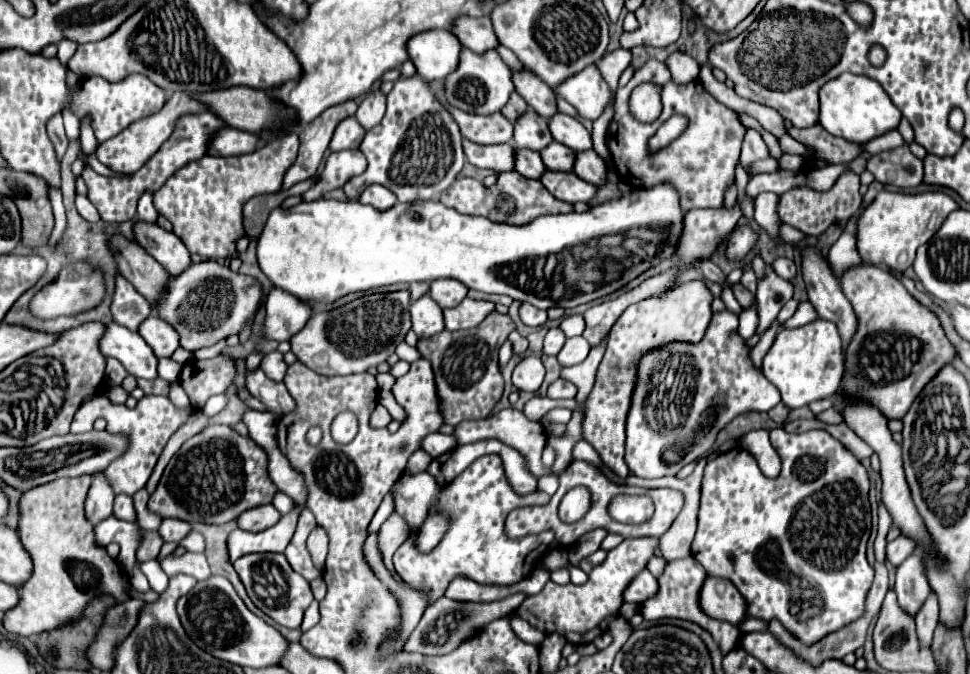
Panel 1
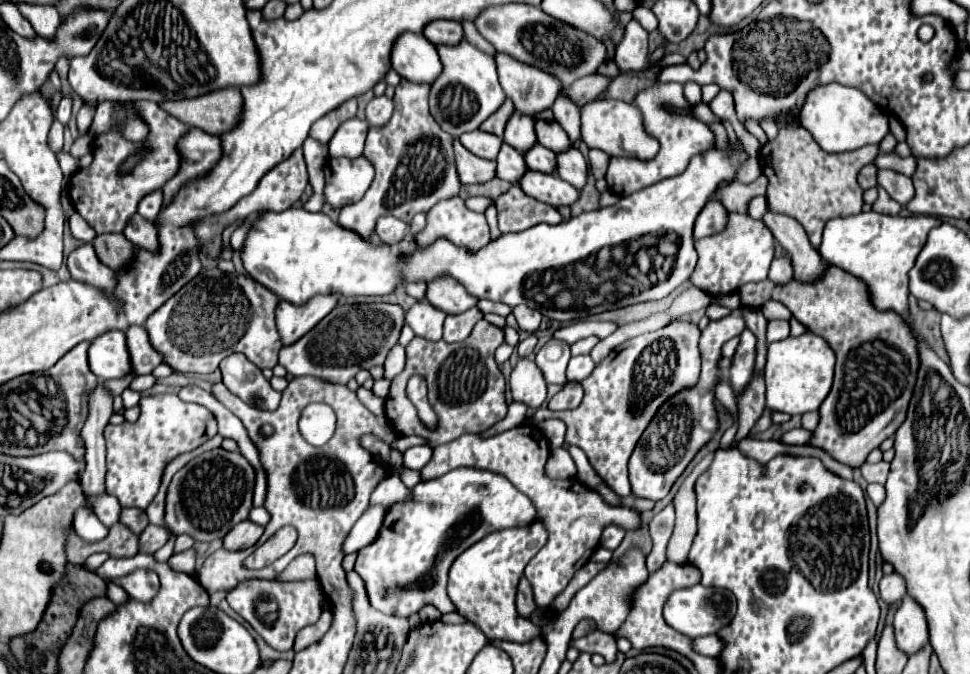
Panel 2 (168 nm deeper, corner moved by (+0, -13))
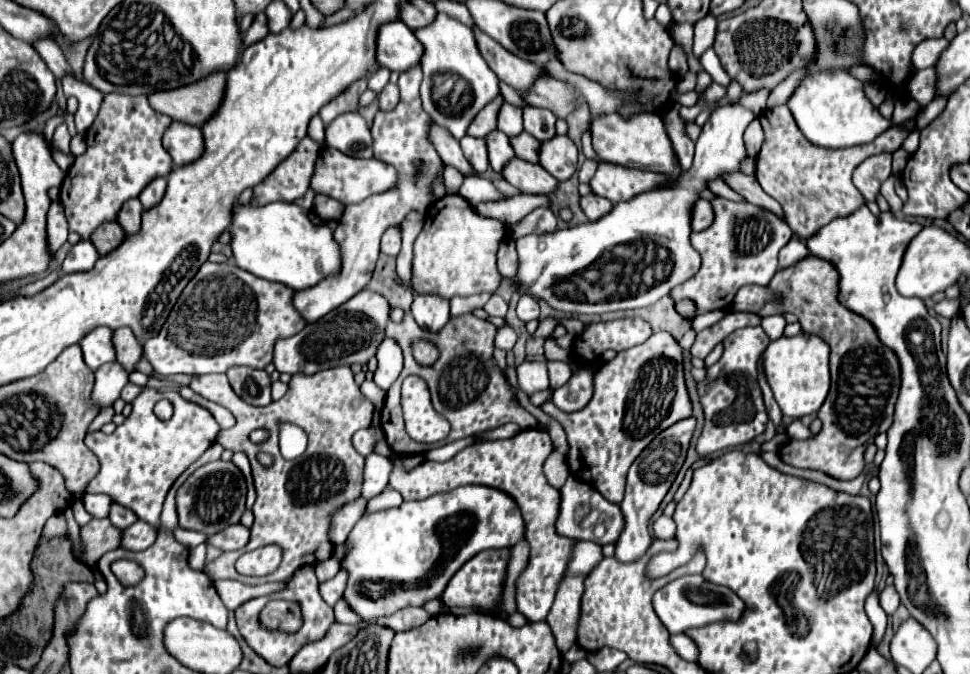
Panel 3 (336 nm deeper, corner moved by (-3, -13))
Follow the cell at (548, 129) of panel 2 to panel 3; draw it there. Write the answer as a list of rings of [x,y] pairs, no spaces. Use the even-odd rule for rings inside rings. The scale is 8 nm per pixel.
[[[523,107],[523,127],[535,139],[551,139],[555,135],[555,115],[549,109],[541,107]]]

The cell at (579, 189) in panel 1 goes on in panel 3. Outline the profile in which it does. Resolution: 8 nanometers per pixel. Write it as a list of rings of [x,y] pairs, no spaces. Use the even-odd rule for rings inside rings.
[[[513,157],[511,161],[505,163],[501,175],[521,193],[531,193],[531,195],[545,195],[555,191],[557,179],[553,179],[541,165],[529,163],[523,159]]]

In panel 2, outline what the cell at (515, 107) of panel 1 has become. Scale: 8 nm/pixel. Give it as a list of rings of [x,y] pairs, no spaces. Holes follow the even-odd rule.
[[[506,99],[506,103],[502,105],[502,109],[496,111],[494,115],[490,115],[490,119],[486,119],[486,123],[482,123],[482,129],[502,137],[504,135],[504,127],[506,127],[506,123],[508,123],[508,119],[510,119],[512,113],[514,113],[514,105],[510,103],[510,99]]]

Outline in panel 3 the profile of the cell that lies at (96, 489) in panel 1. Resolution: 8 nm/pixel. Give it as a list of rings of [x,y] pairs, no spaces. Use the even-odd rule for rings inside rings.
[[[105,363],[95,371],[95,387],[93,387],[93,401],[99,407],[113,405],[119,399],[121,389],[127,385],[129,373],[121,367],[121,363]]]

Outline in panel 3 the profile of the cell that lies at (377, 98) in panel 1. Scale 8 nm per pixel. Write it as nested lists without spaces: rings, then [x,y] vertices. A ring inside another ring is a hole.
[[[387,83],[377,99],[379,99],[381,111],[391,111],[399,103],[399,87],[393,85],[393,83]]]

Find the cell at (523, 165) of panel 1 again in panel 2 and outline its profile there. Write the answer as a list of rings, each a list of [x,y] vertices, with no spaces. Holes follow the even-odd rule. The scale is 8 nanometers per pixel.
[[[506,143],[502,145],[502,151],[498,153],[496,163],[498,163],[498,177],[504,181],[510,181],[510,183],[518,183],[524,177],[524,173],[528,171],[524,155]]]

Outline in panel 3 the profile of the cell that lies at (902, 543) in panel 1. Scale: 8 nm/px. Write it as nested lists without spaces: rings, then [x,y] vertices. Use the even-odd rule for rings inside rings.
[[[885,587],[885,589],[881,591],[879,605],[881,605],[881,609],[883,609],[887,615],[893,615],[893,613],[895,613],[895,609],[899,607],[899,595],[897,595],[895,587]]]

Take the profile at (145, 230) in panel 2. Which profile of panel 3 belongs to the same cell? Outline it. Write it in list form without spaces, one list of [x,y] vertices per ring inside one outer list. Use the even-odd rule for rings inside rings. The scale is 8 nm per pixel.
[[[129,199],[119,209],[117,223],[123,227],[125,233],[135,233],[141,227],[141,213],[143,213],[143,205],[139,203],[139,199]]]

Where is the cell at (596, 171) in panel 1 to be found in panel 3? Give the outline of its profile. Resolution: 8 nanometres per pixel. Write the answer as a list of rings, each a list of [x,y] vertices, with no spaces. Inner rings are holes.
[[[555,135],[541,143],[539,165],[557,181],[567,181],[575,173],[577,147],[567,135]]]

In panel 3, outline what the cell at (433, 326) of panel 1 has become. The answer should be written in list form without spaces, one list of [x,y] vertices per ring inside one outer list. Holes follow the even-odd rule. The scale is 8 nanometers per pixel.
[[[417,295],[411,305],[411,315],[427,331],[439,331],[449,321],[449,301],[439,295]]]

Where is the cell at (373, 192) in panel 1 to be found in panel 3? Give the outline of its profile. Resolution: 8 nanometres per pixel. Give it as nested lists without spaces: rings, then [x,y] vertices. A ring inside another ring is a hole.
[[[391,227],[391,231],[385,231],[381,239],[381,253],[397,257],[401,251],[401,233],[397,227]]]

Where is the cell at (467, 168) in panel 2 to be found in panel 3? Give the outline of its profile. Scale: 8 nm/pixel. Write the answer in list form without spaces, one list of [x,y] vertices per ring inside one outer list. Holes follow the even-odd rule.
[[[431,123],[431,127],[429,127],[429,141],[433,143],[437,153],[441,155],[443,163],[453,165],[463,175],[473,175],[475,173],[473,167],[469,167],[461,147],[459,147],[459,141],[453,139],[453,135],[449,135],[449,131],[445,131],[445,127],[439,127],[437,123]]]

